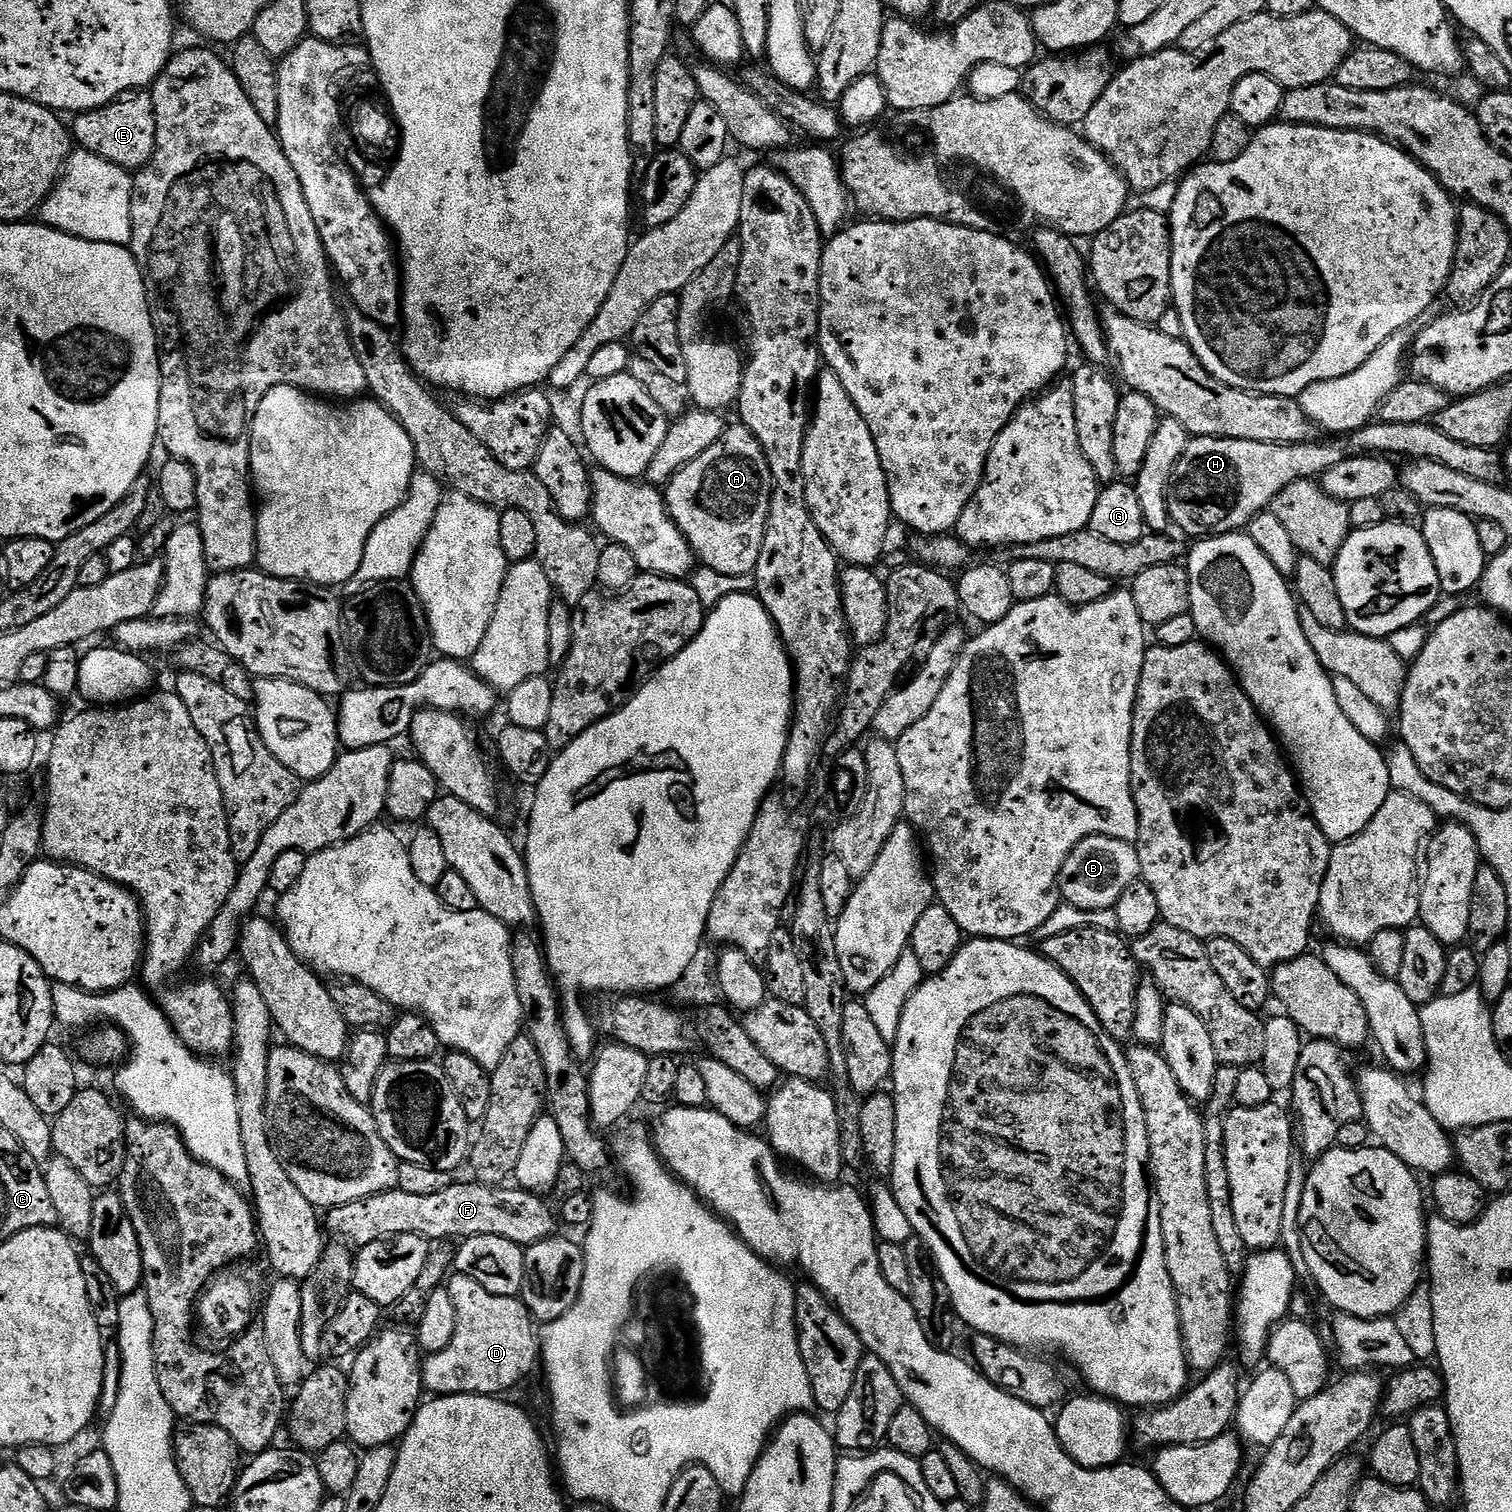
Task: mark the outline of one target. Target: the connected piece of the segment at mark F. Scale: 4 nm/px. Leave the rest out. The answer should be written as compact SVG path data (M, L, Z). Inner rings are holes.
M454 1182L446 1186L446 1190L438 1190L438 1194L406 1194L397 1186L391 1192L358 1198L358 1202L327 1209L326 1228L356 1250L370 1246L370 1242L402 1234L423 1236L429 1242L452 1242L448 1240L494 1234L494 1238L510 1238L510 1242L521 1246L537 1244L557 1235L557 1213L544 1201L547 1199L543 1195L526 1192L519 1186L471 1183Z

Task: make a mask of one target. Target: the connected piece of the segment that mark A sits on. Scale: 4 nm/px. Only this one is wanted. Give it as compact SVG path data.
M733 424L733 428L732 425L725 427L722 438L718 438L718 442L710 446L710 450L706 450L701 456L694 458L694 462L675 472L663 489L663 494L672 521L690 542L697 561L703 567L713 568L718 575L736 576L755 573L770 514L772 475L758 438L754 438L754 434L750 434L750 430L743 424Z

